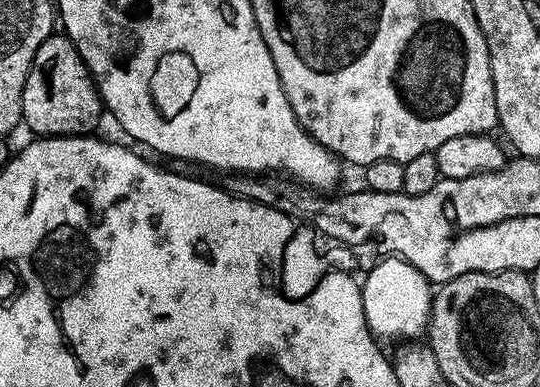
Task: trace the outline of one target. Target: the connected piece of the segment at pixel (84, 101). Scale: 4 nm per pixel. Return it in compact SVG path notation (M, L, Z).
M64 33L48 35L33 58L27 81L23 85L21 118L34 136L88 135L103 116L101 94L85 68L75 45Z

